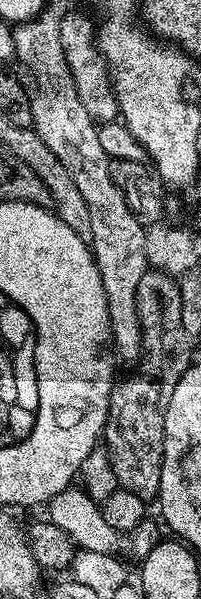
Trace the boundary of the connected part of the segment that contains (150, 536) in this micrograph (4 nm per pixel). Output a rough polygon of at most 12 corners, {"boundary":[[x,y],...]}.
{"boundary":[[78,485],[49,501],[49,521],[83,551],[141,561],[160,541],[143,521],[117,531]]}

